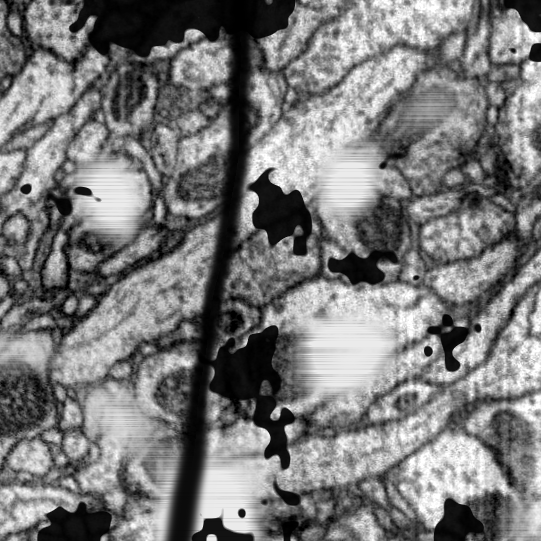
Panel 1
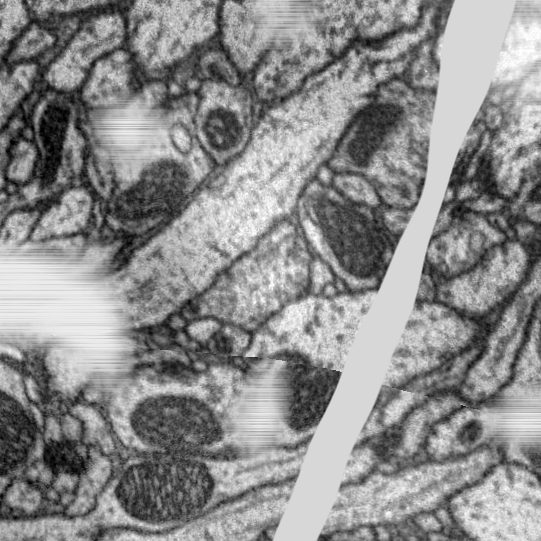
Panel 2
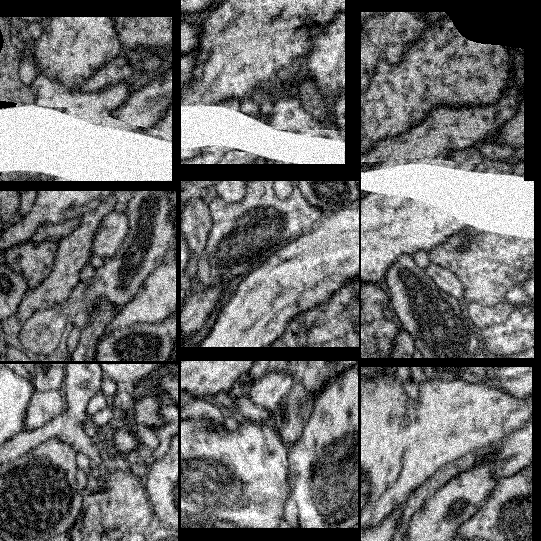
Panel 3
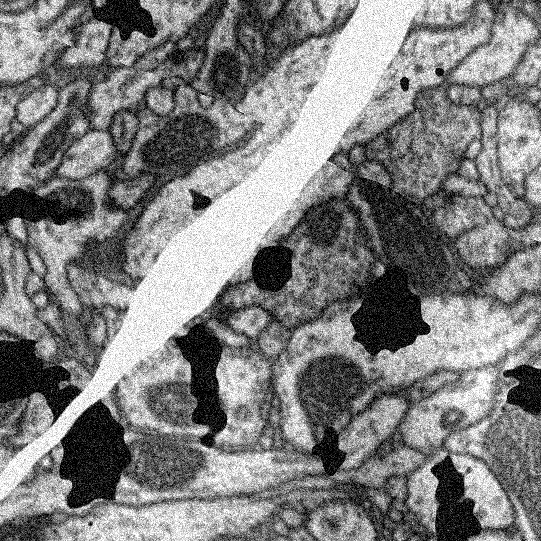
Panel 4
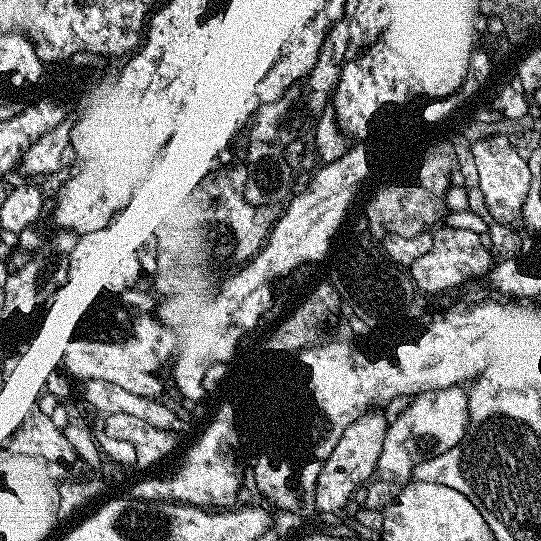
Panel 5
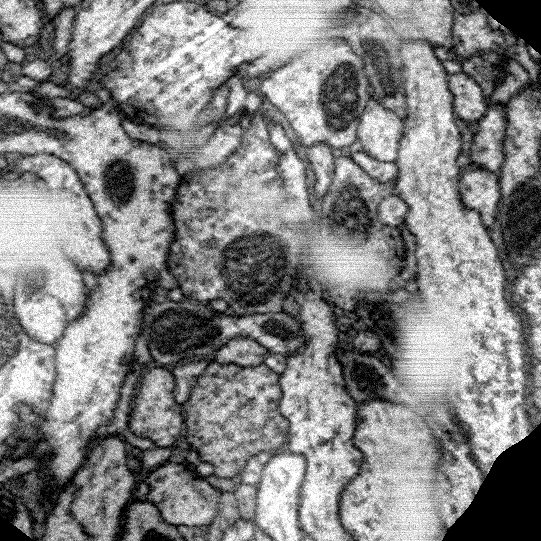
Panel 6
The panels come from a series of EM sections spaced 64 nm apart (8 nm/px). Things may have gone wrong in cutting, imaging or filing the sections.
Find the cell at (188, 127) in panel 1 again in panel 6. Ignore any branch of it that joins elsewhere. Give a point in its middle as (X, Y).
(392, 209)

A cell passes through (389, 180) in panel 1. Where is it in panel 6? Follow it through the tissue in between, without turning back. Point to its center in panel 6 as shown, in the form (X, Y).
(246, 353)

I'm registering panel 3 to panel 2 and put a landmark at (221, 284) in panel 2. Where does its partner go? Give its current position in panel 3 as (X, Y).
(296, 331)

